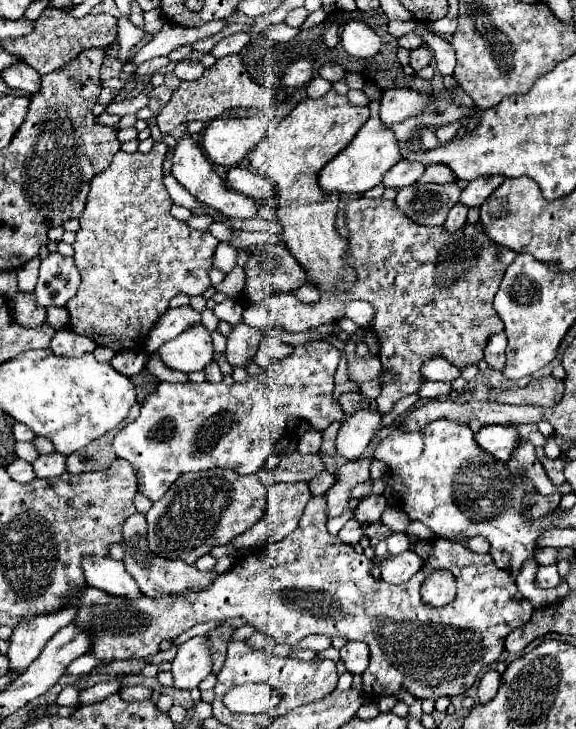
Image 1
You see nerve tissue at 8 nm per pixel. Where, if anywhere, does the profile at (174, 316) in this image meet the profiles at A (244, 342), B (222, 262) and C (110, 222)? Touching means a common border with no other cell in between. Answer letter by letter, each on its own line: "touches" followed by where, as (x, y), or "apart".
A: apart
B: apart
C: touches (151, 328)

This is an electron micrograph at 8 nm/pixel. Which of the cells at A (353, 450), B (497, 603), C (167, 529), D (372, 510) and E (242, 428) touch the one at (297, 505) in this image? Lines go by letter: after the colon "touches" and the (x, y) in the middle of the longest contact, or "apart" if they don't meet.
A: apart
B: touches (295, 527)
C: touches (258, 520)
D: apart
E: apart

